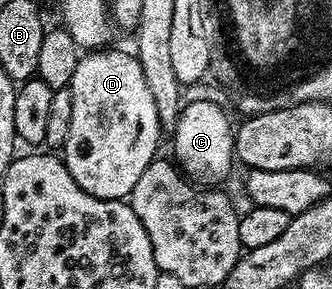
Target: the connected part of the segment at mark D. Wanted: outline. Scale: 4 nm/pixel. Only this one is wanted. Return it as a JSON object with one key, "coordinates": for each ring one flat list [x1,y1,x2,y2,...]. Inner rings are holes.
{"coordinates":[[92,49,81,54,78,69,72,78,72,112,70,113,70,133,62,148,62,158,68,166,70,177,78,181,86,193,99,199,124,199,131,196,142,169,157,158,156,146,160,143,162,128,158,121,158,109,154,109,154,96,142,77,142,65,135,54,113,49]]}

